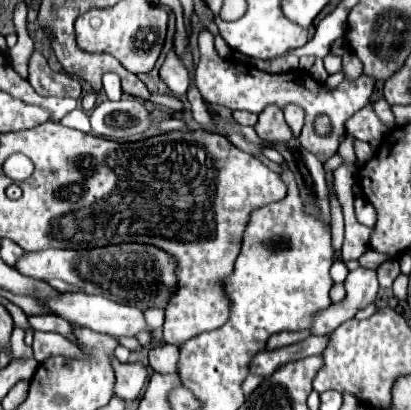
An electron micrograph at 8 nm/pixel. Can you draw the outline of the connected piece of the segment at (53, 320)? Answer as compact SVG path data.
M33 315L28 317L30 325L38 331L57 332L65 336L71 342L75 342L75 336L71 329L71 325L66 320L54 315Z

